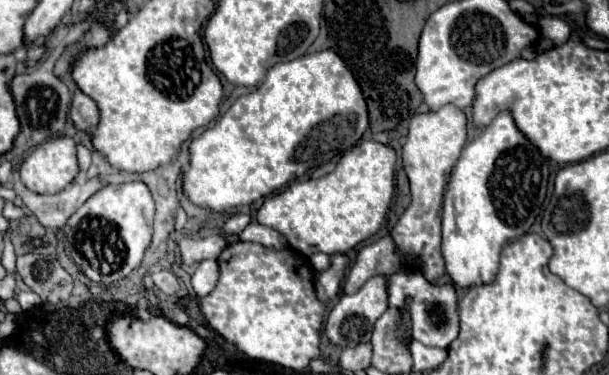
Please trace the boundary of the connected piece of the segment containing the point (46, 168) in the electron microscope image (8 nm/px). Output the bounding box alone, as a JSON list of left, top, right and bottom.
[20,137,76,195]

